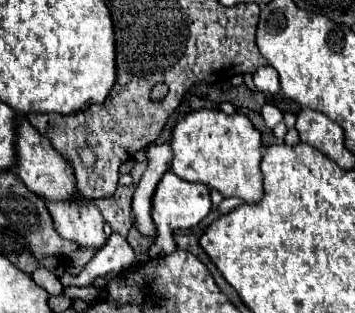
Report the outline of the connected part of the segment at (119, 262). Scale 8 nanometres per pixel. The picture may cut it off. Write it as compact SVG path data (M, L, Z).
M112 234L106 246L98 250L98 254L84 266L80 274L74 276L64 272L60 282L62 286L88 286L92 284L94 278L106 276L108 272L116 272L116 274L126 272L132 266L132 260L134 260L134 252L128 246L128 242L120 234Z

